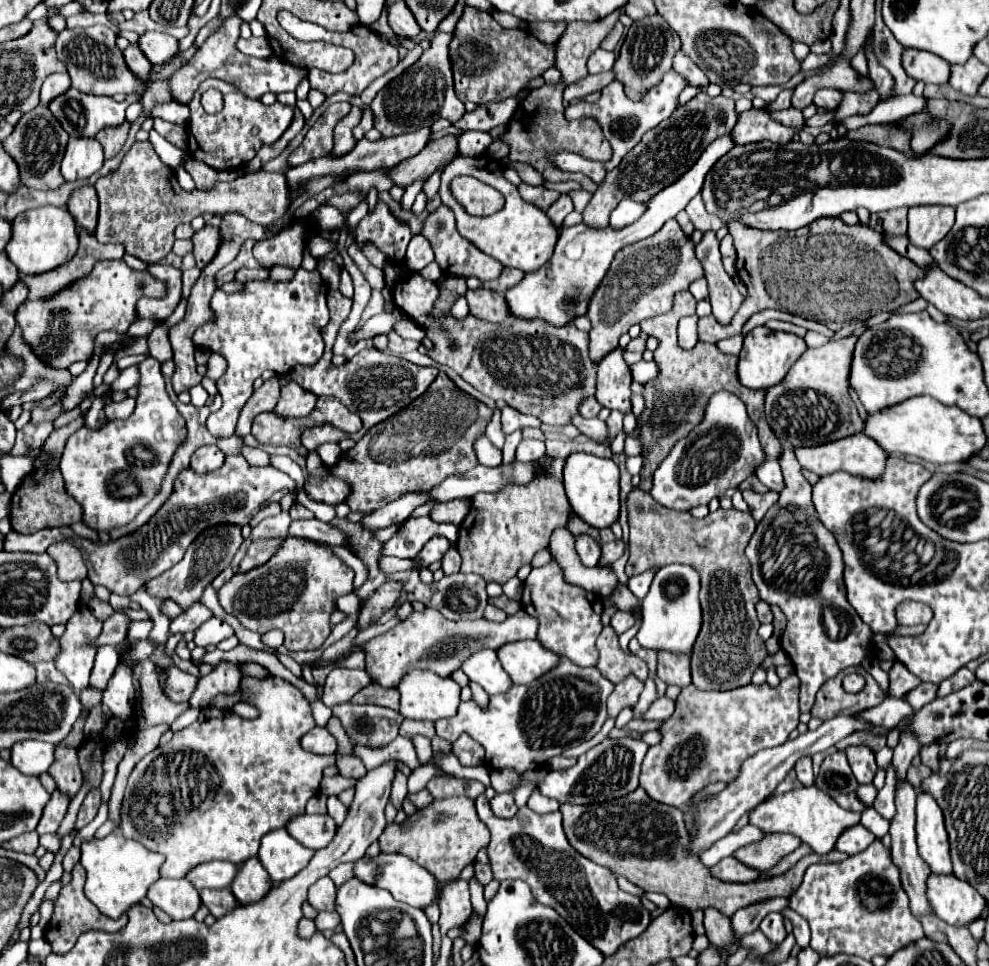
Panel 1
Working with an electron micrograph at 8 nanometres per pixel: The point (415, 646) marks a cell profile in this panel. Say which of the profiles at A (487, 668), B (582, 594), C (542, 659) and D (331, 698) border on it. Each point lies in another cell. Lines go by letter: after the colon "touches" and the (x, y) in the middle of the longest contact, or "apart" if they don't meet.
A: touches (476, 651)
B: touches (537, 627)
C: touches (516, 640)
D: touches (368, 675)

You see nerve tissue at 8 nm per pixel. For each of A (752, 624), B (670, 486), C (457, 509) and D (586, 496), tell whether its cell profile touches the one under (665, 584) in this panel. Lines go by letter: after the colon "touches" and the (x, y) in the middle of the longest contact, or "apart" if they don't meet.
A: touches (699, 595)
B: apart
C: apart
D: apart

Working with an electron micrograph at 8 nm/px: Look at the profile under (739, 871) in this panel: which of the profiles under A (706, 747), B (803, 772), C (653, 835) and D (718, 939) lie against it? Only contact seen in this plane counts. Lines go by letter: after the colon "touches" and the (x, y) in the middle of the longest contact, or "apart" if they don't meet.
A: apart
B: apart
C: touches (730, 881)
D: apart

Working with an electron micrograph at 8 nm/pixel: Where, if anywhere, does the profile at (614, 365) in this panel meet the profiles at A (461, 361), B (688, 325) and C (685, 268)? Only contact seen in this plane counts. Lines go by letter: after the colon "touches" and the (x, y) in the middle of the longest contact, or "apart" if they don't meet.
A: touches (596, 379)
B: apart
C: touches (607, 354)

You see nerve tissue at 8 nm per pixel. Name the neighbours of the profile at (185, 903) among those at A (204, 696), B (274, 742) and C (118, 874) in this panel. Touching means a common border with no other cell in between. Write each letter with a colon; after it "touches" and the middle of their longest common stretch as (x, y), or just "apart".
A: apart
B: touches (172, 878)
C: touches (150, 886)

